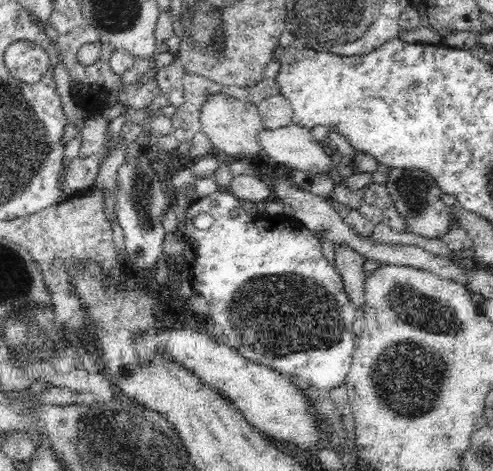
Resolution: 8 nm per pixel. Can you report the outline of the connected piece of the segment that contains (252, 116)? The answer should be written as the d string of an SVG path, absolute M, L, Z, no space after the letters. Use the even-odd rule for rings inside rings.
M221 92L210 94L200 110L200 124L201 130L212 141L214 151L220 150L228 156L246 161L264 159L262 145L258 143L258 132L264 130L265 126L256 104L230 98Z

